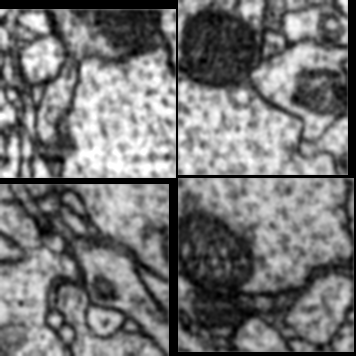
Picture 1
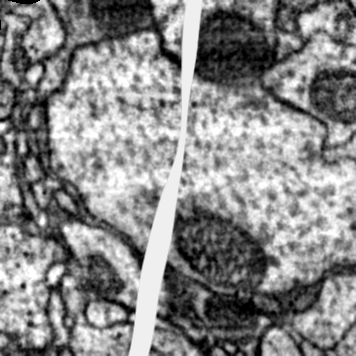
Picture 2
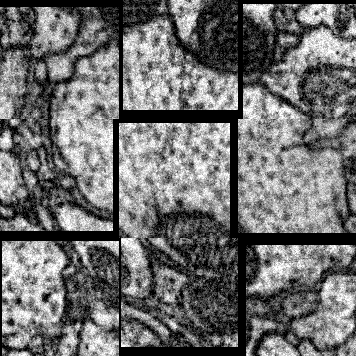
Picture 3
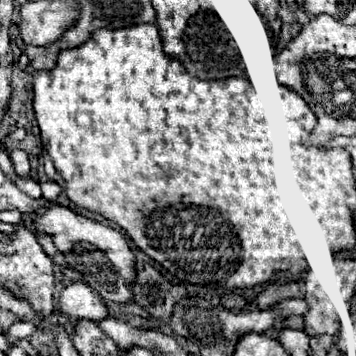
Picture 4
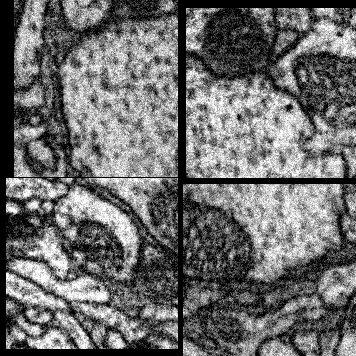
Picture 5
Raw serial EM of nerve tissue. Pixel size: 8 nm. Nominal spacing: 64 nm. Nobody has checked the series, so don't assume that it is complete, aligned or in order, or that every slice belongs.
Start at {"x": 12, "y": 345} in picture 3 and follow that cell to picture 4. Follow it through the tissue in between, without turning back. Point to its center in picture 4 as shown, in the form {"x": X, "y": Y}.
{"x": 23, "y": 329}

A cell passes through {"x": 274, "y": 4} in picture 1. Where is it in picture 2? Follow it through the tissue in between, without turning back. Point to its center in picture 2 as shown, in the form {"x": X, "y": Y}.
{"x": 292, "y": 1}

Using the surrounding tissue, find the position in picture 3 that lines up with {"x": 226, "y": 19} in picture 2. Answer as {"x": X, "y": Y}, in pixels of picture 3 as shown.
{"x": 226, "y": 9}

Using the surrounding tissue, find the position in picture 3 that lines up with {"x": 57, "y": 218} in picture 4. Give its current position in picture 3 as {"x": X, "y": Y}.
{"x": 65, "y": 207}

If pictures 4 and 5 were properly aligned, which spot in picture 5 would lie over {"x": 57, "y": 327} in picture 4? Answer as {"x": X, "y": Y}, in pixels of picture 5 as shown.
{"x": 70, "y": 317}

